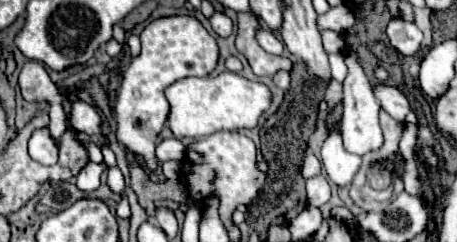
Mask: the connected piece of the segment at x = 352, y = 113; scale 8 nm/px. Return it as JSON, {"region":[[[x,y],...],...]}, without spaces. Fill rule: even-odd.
{"region":[[[346,53],[346,65],[348,65],[348,77],[344,81],[344,113],[342,113],[342,141],[344,147],[350,153],[356,155],[366,155],[370,151],[378,151],[384,143],[380,121],[378,121],[378,111],[380,103],[372,93],[372,87],[356,59],[354,53]]]}

